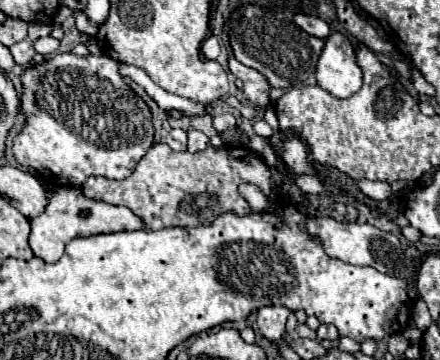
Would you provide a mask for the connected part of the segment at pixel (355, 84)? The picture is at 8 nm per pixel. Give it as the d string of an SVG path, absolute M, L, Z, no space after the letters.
M334 31L326 37L316 65L316 79L318 87L338 99L348 99L362 87L362 71L356 65L354 47L342 33Z

